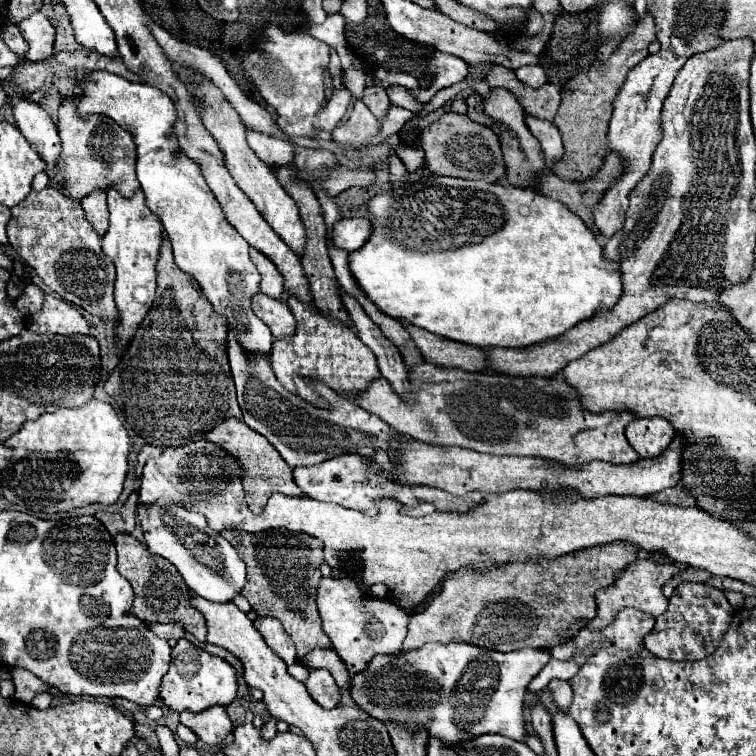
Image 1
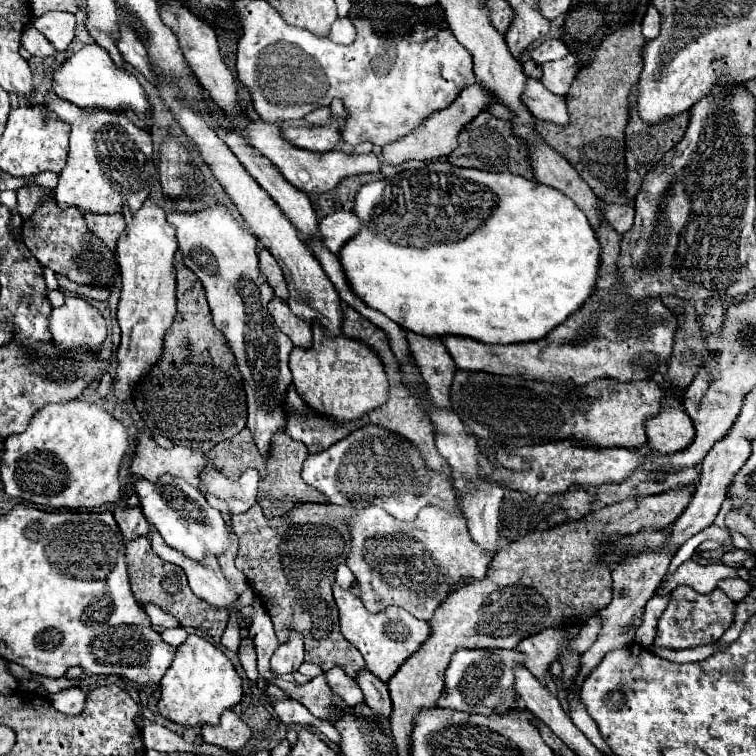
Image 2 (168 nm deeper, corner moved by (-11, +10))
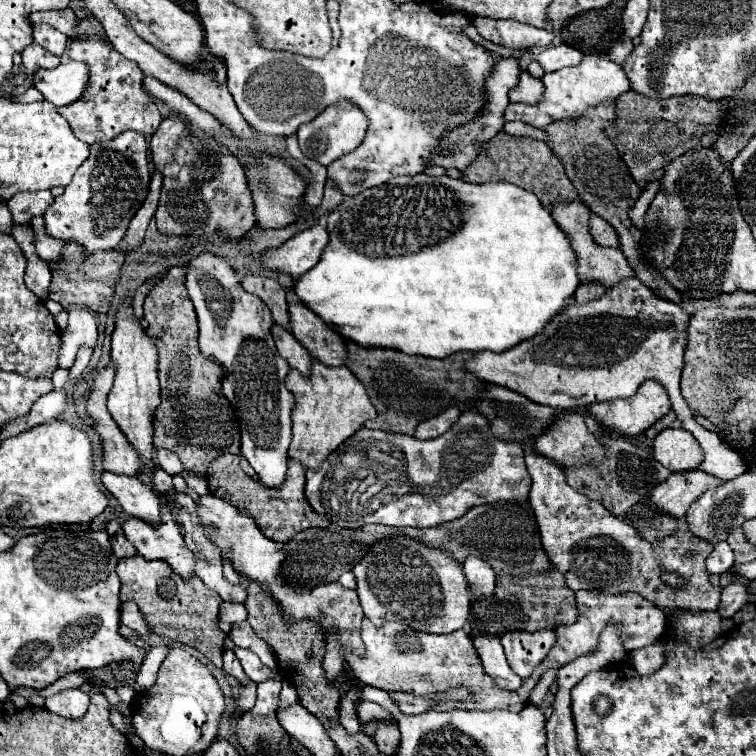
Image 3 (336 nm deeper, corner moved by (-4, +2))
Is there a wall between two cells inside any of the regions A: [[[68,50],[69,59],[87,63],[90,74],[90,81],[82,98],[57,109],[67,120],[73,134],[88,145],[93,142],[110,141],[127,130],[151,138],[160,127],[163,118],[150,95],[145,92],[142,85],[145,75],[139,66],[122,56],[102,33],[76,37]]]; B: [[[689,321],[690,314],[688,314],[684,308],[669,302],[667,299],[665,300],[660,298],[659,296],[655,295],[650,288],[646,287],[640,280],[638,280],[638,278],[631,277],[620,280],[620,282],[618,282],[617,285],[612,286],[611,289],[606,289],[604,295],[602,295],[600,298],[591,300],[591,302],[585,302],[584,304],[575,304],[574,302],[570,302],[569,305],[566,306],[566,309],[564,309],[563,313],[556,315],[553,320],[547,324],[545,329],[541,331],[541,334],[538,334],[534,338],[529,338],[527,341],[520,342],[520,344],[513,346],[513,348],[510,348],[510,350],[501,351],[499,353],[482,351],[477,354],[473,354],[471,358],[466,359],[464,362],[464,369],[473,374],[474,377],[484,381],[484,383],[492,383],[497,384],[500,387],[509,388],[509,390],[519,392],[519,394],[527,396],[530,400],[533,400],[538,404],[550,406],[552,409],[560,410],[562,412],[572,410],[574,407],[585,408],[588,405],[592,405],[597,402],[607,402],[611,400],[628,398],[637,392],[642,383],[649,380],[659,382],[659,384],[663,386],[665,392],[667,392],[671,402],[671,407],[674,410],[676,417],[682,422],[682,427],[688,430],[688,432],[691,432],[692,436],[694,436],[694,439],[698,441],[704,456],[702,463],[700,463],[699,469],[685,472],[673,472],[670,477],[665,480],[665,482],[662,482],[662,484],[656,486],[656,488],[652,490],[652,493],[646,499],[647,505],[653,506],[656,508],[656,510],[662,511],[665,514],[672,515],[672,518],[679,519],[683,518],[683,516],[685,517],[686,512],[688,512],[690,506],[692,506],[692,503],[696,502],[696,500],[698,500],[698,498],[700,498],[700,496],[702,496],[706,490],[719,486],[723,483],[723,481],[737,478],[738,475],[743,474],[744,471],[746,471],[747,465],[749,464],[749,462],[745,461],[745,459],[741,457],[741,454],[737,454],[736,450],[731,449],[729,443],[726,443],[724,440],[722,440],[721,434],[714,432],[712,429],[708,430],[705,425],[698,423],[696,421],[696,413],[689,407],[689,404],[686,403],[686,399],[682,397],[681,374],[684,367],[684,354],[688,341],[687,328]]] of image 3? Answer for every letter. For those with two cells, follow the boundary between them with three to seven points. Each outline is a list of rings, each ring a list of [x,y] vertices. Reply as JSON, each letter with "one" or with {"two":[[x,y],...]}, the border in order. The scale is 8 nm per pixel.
{"A":"one","B":{"two":[[698,469],[702,469],[722,481]]}}

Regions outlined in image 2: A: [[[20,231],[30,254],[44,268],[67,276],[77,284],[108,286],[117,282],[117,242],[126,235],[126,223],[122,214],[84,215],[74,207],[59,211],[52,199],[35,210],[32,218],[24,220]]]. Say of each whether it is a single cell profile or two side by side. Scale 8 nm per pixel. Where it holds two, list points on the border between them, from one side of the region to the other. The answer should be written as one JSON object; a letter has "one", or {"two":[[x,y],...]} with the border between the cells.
{"A":{"two":[[84,215],[86,227],[114,256]]}}

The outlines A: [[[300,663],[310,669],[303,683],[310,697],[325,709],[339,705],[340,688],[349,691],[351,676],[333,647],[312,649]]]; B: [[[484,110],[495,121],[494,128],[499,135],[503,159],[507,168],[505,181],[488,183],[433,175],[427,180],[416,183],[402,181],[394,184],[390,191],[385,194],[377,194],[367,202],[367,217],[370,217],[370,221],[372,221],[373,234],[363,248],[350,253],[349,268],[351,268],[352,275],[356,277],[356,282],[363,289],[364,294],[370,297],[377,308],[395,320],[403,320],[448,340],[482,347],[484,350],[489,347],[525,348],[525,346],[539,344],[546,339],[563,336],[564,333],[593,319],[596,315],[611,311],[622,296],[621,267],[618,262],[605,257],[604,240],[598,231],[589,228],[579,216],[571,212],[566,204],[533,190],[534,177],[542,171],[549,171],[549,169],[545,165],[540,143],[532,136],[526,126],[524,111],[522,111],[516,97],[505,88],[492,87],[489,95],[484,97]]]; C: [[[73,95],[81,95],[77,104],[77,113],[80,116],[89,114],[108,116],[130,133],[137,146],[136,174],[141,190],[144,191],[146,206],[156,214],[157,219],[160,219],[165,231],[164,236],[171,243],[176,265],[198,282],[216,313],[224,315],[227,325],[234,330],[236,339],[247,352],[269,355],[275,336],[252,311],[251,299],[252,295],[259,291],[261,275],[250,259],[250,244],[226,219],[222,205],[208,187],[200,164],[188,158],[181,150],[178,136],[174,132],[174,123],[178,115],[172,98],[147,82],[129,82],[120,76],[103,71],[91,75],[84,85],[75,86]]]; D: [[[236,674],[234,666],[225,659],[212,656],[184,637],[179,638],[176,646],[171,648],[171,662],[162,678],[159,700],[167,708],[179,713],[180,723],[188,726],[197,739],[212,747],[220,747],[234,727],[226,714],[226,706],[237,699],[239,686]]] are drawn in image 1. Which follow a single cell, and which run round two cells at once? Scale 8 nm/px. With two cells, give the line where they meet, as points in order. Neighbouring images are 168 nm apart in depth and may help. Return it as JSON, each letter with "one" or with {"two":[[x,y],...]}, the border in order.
{"A":{"two":[[310,669],[324,668],[341,687]]},"B":{"two":[[505,181],[519,186],[532,189]]},"C":"one","D":{"two":[[225,707],[215,704],[199,711],[183,709],[179,713]]}}

